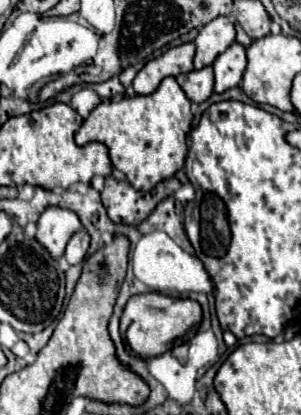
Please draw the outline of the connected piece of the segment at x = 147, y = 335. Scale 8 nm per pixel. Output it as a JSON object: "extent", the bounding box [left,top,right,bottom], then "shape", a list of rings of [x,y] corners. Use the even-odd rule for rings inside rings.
{"extent":[120,293,202,359],"shape":[[[140,293],[134,295],[120,317],[120,335],[126,339],[126,347],[132,355],[140,359],[154,359],[156,355],[162,355],[164,351],[170,351],[174,347],[174,341],[186,335],[188,331],[196,331],[202,321],[202,307],[198,301],[192,299],[178,299],[168,297],[162,293]]]}

